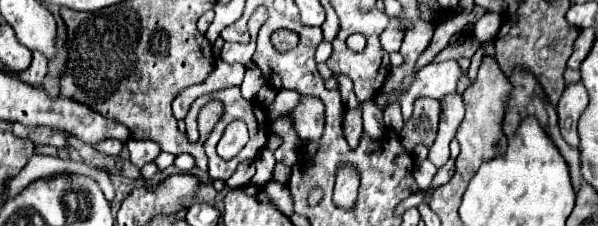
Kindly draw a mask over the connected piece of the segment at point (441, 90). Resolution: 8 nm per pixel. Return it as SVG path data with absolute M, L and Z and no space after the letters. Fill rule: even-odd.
M446 60L440 64L428 64L422 70L416 72L416 78L410 86L410 90L402 98L402 116L404 122L412 116L412 104L418 96L430 96L430 98L444 98L456 90L456 84L464 76L464 70L460 68L458 60Z

